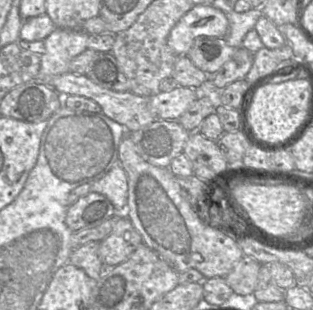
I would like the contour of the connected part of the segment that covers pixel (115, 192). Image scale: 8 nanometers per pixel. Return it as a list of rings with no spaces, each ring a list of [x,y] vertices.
[[[121,163],[115,164],[107,174],[92,183],[91,191],[106,196],[116,212],[124,212],[128,199],[128,183]]]

